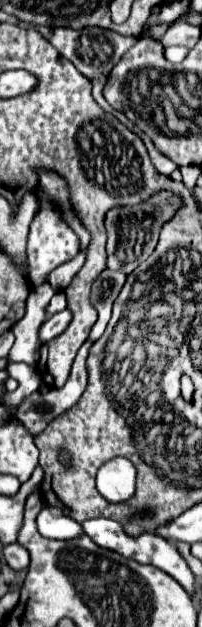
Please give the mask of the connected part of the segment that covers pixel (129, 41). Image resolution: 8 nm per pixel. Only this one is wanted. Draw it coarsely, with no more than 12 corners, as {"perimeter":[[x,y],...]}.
{"perimeter":[[53,28],[51,44],[91,80],[93,100],[137,40],[103,28]]}

